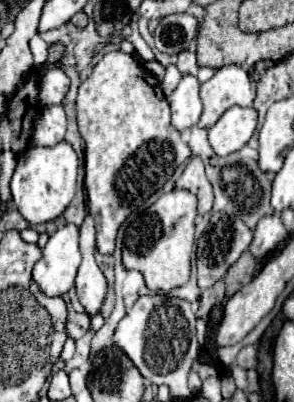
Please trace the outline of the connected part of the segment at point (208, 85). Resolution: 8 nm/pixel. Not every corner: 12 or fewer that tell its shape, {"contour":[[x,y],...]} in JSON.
{"contour":[[237,64],[201,84],[199,126],[211,128],[231,106],[251,106],[255,82]]}

